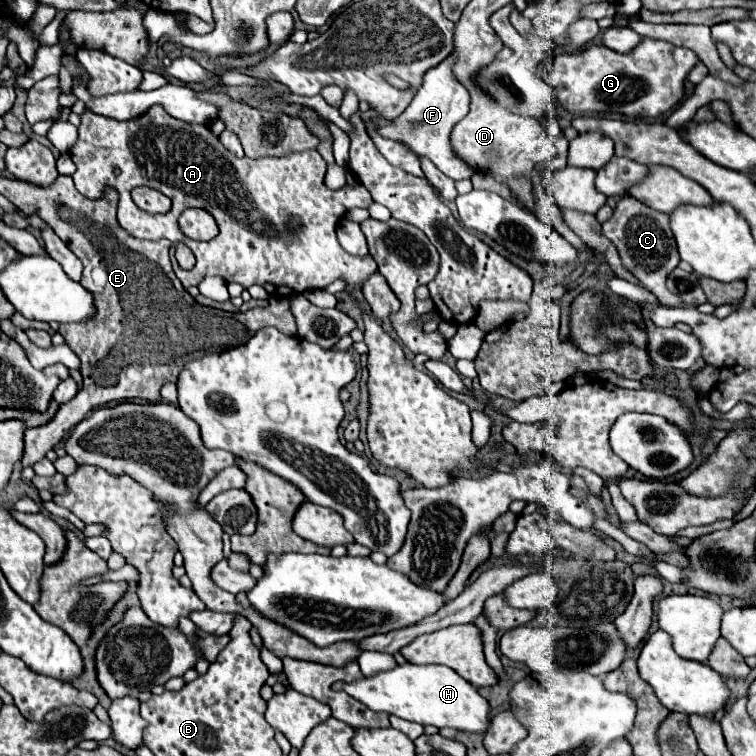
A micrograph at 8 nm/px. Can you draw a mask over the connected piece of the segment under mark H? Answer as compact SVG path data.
M406 662L394 670L352 682L346 686L346 692L376 712L388 712L410 722L480 734L490 728L490 702L480 696L476 686L448 666L418 666Z

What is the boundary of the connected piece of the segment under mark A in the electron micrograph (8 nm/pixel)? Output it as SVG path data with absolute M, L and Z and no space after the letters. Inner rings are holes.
M152 106L152 108L150 108L148 112L144 112L142 116L132 118L132 120L124 120L124 122L118 122L118 120L114 120L114 118L108 118L108 116L94 114L92 110L86 108L84 114L82 114L82 124L78 126L78 134L80 134L80 138L78 138L78 142L76 142L76 144L72 146L72 150L70 150L70 158L72 158L72 162L76 164L76 172L72 174L76 190L78 190L80 194L84 194L86 198L100 198L100 196L102 196L102 188L104 188L104 186L112 186L112 188L116 188L118 194L120 194L120 202L118 202L118 222L120 222L120 226L122 226L126 232L130 232L130 234L132 234L134 238L138 238L138 240L162 240L162 238L166 238L166 240L170 240L170 242L178 242L178 240L186 242L188 248L190 248L190 250L194 252L194 256L196 256L196 266L194 266L192 270L182 270L182 268L178 266L176 258L174 258L174 250L170 250L170 258L172 258L174 272L176 272L176 276L180 278L180 282L182 282L186 288L198 286L206 276L218 276L218 278L222 278L222 280L226 280L226 282L236 282L236 284L240 284L240 286L244 286L244 288L250 288L252 284L260 284L260 286L266 288L268 294L274 294L274 292L276 292L276 296L290 296L290 294L302 294L302 292L312 290L312 288L324 288L324 286L332 284L334 280L340 280L340 278L342 278L348 288L352 288L354 292L358 292L358 290L362 290L362 286L364 286L364 282L368 280L368 276L372 276L372 274L378 270L378 268L376 268L376 262L372 260L370 254L368 254L368 256L352 256L352 254L348 254L348 252L338 244L338 238L336 238L336 224L338 224L338 220L346 214L348 208L368 208L370 202L372 202L370 192L368 192L362 184L358 184L356 188L354 188L354 186L344 186L344 188L340 188L340 190L328 190L328 188L324 186L326 162L322 160L322 156L320 156L316 150L292 154L292 156L286 156L286 158L236 158L234 154L230 154L230 152L220 144L220 140L218 140L216 136L212 136L212 132L210 132L208 126L196 126L196 124L188 124L188 122L176 120L176 118L172 118L162 106ZM114 166L120 168L120 174L114 174L114 170L110 170L110 168L114 168ZM136 186L152 186L154 190L160 190L162 194L166 194L166 196L172 200L172 210L166 212L166 214L154 214L154 216L152 216L152 214L142 214L142 210L140 210L140 208L132 202L132 198L130 198L130 192L132 192L132 188L136 188ZM186 208L204 208L204 210L208 210L208 212L216 218L218 228L220 228L220 234L218 234L216 238L208 240L208 242L200 242L200 240L192 240L192 238L184 236L184 232L182 232L180 226L178 226L178 218L180 218L180 214L182 214Z

